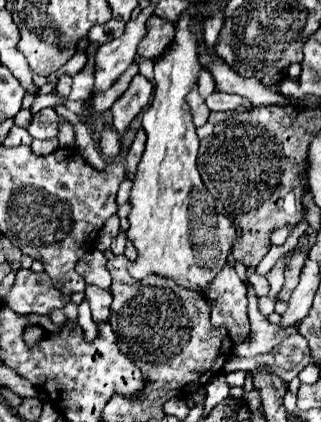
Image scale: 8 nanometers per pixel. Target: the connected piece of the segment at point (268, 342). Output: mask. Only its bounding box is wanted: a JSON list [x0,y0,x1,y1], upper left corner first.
[235,286,297,356]

